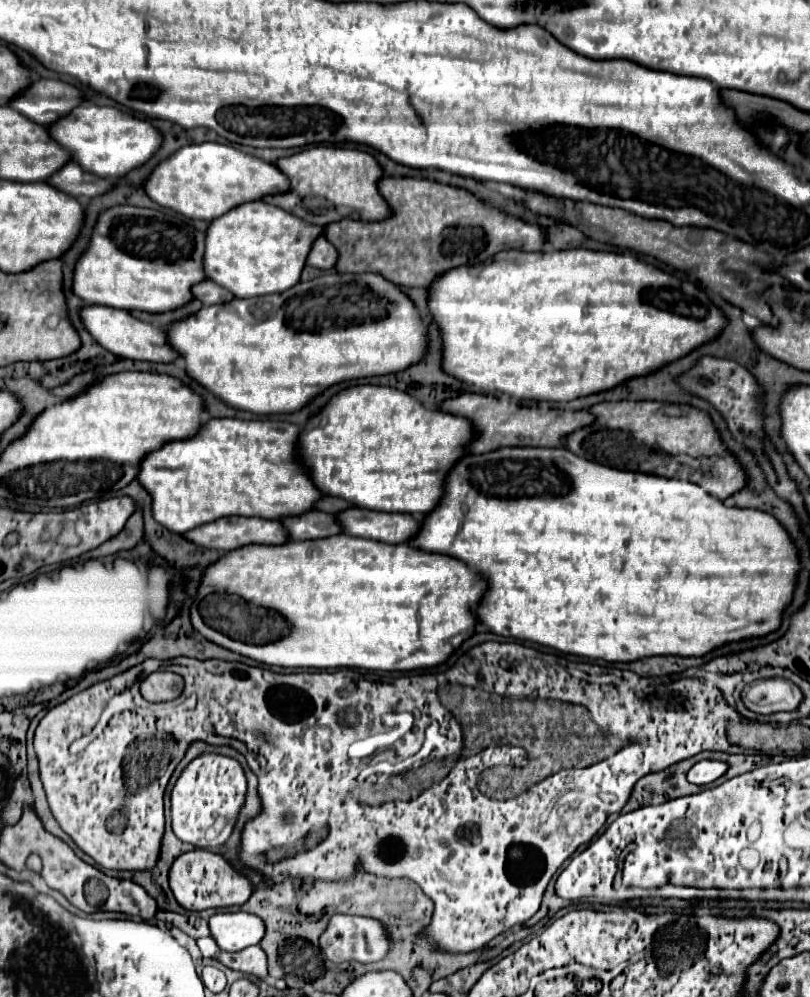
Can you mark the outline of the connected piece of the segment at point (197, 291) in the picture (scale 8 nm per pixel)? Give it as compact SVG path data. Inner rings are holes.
M203 281L199 285L193 287L193 295L203 303L203 305L217 305L217 303L229 303L235 297L231 295L231 291L227 291L225 287L217 285L215 281Z

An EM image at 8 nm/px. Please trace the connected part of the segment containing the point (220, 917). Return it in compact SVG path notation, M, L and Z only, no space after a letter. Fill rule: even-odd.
M217 913L209 919L211 937L223 951L241 951L259 945L265 935L265 923L251 913Z

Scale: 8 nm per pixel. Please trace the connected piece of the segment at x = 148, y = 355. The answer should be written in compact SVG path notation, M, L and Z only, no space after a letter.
M89 305L81 309L81 317L89 333L95 337L99 345L103 345L107 351L121 359L133 359L133 361L151 361L151 363L171 363L179 359L177 351L167 343L167 331L161 327L147 325L135 317L131 317L129 311L103 307L103 305Z

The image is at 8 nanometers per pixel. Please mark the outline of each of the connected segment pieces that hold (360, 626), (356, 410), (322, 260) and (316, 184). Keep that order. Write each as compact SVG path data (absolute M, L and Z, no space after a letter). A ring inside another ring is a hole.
M335 535L329 539L315 539L315 541L289 541L285 545L251 545L251 547L241 547L237 551L227 553L225 557L221 557L217 563L213 563L207 569L207 573L201 581L201 587L199 587L201 603L195 601L191 607L191 623L201 635L205 635L205 639L209 639L225 649L231 649L239 655L251 657L259 663L267 663L267 665L297 667L297 669L299 667L301 669L355 667L355 669L371 669L371 671L415 671L415 669L427 669L427 667L437 667L437 665L445 663L453 655L453 651L457 651L461 647L461 643L471 633L475 633L477 617L473 615L473 607L477 607L479 601L483 599L485 585L487 585L485 575L481 575L477 569L465 565L461 559L421 551L419 547L409 545L409 543L389 545L389 543L367 541L367 539L351 537L351 535L339 535L339 537Z
M359 385L333 397L329 405L303 427L299 453L311 479L327 495L343 497L349 503L371 511L429 515L443 499L449 469L469 453L467 445L475 437L477 431L467 417L429 409L409 393L393 387Z
M319 237L317 243L313 245L313 251L309 253L307 265L317 269L333 269L337 263L337 257L339 257L337 249L325 237Z
M313 147L287 159L279 159L275 165L285 175L295 179L297 187L305 187L305 197L299 197L295 189L285 195L269 195L263 201L273 203L289 213L295 213L297 217L309 223L325 227L341 219L383 221L391 217L391 207L387 205L377 187L377 183L383 177L383 167L369 153L357 149L339 149L339 147ZM309 193L311 193L311 211L309 211Z

